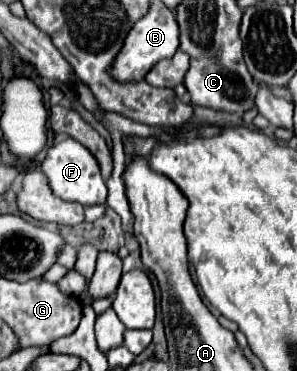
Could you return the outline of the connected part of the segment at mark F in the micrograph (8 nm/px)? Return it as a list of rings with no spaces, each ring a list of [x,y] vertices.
[[[67,138],[47,150],[41,170],[47,176],[49,188],[53,190],[53,194],[57,198],[63,198],[67,202],[79,202],[83,206],[105,204],[105,200],[107,200],[107,186],[101,176],[101,170],[97,166],[97,160],[93,158],[93,154],[89,154],[89,150],[85,150],[85,146],[81,146],[79,142],[71,142],[71,138]]]

